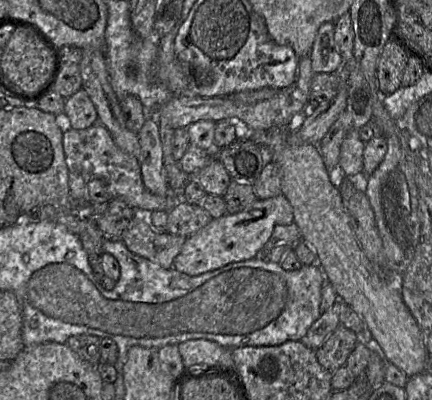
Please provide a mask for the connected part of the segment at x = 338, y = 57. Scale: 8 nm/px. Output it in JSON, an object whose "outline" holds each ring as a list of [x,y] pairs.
{"outline":[[[325,22],[317,31],[310,53],[314,73],[338,72],[345,62],[335,43],[334,27],[335,22]]]}

